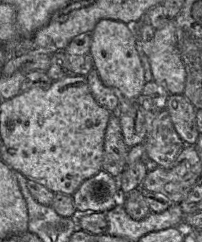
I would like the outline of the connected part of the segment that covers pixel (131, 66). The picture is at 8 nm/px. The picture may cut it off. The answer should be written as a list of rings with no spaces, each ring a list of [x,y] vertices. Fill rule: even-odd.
[[[102,19],[91,32],[91,55],[94,69],[105,86],[114,89],[122,98],[136,101],[146,83],[145,72],[136,50],[136,32],[117,20]]]

